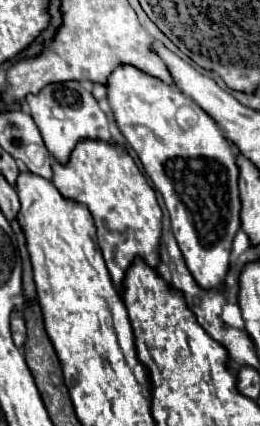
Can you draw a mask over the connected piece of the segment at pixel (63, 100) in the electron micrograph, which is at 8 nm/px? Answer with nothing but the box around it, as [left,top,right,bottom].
[26,81,114,165]

